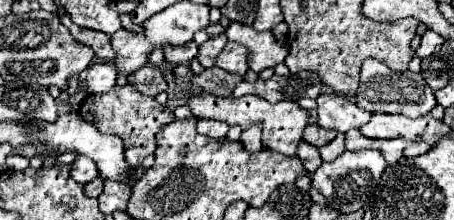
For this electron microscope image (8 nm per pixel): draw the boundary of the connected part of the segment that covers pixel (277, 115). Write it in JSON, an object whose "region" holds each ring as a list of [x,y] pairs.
{"region":[[[199,94],[195,98],[189,98],[189,108],[197,118],[213,118],[227,122],[229,126],[239,126],[241,130],[247,130],[251,124],[259,122],[263,128],[263,146],[279,152],[283,156],[297,156],[297,144],[301,142],[301,132],[309,124],[309,112],[301,108],[297,102],[263,102],[263,98],[255,96],[243,96],[243,98],[217,98],[211,94]]]}

